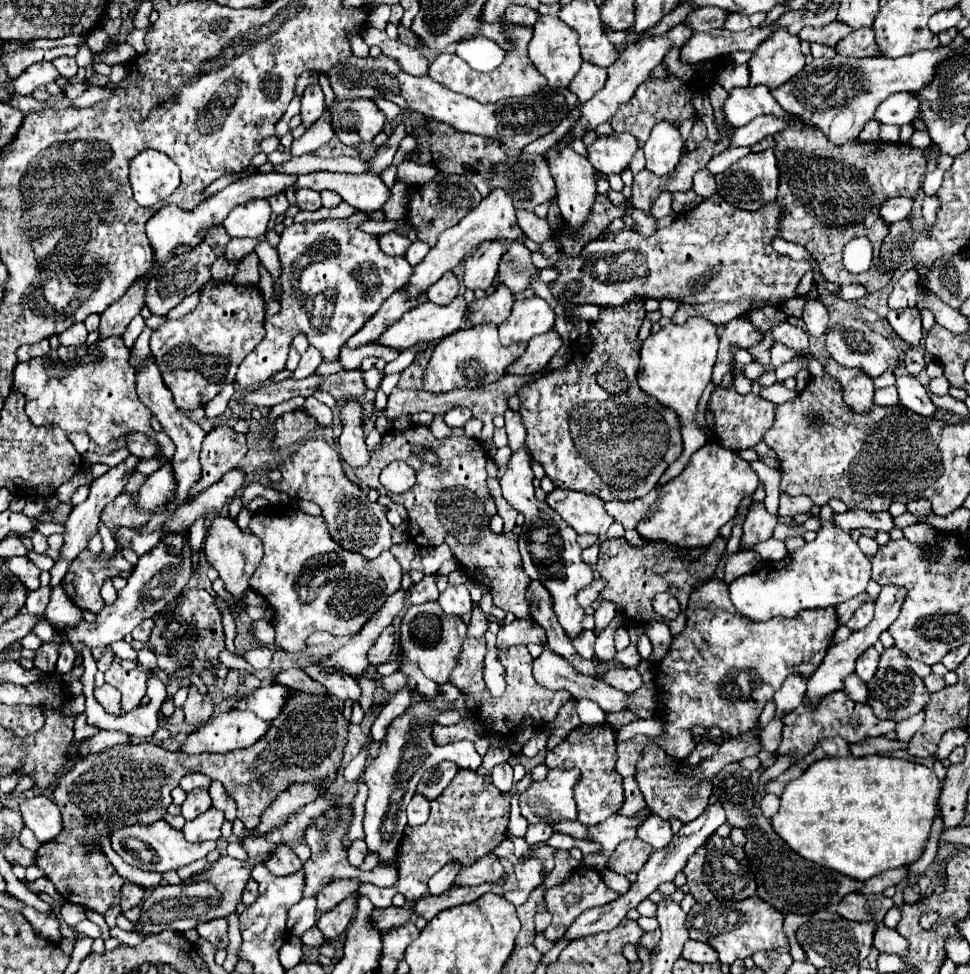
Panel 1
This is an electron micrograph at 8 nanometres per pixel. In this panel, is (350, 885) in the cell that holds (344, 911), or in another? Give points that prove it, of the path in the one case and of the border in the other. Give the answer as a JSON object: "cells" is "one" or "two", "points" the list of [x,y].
{"cells":"two","points":[[323,914],[334,909],[334,907],[336,907],[336,905],[338,905],[340,901],[343,901],[344,899],[347,899],[351,894],[356,893]]}

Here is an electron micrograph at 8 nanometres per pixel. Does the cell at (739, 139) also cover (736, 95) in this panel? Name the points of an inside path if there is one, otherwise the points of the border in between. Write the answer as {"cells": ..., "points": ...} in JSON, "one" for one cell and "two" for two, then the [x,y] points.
{"cells":"two","points":[[733,129],[744,127],[752,119],[762,115],[776,116],[778,119],[785,120],[787,124]]}

